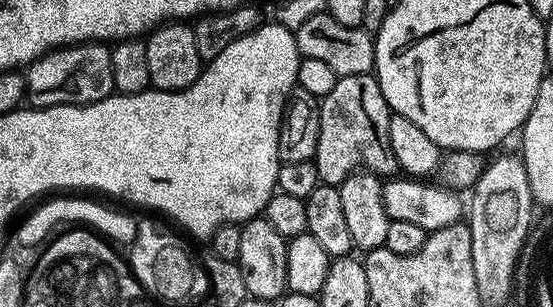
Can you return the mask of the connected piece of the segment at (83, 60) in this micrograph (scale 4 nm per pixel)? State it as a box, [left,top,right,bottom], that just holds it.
[27,44,114,108]

